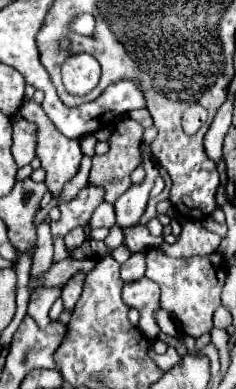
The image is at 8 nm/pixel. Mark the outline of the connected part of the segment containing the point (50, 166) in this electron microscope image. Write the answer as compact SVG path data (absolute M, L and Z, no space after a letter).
M26 100L20 108L22 118L38 124L38 144L36 144L36 156L42 162L42 168L46 170L46 186L52 192L52 196L58 196L64 188L64 184L78 172L82 152L78 140L64 138L52 122L48 122L48 116L44 114L42 106L34 100Z

